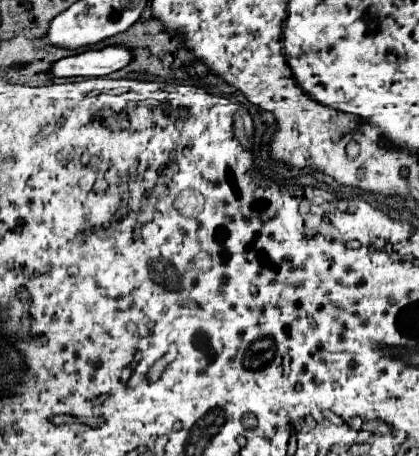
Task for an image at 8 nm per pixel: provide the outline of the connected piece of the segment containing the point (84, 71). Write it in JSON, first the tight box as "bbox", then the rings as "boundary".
{"bbox":[50,45,134,77],"boundary":[[[112,45],[104,49],[82,51],[72,57],[64,57],[54,63],[50,75],[52,77],[104,77],[122,67],[126,67],[134,59],[134,53],[122,45]]]}

